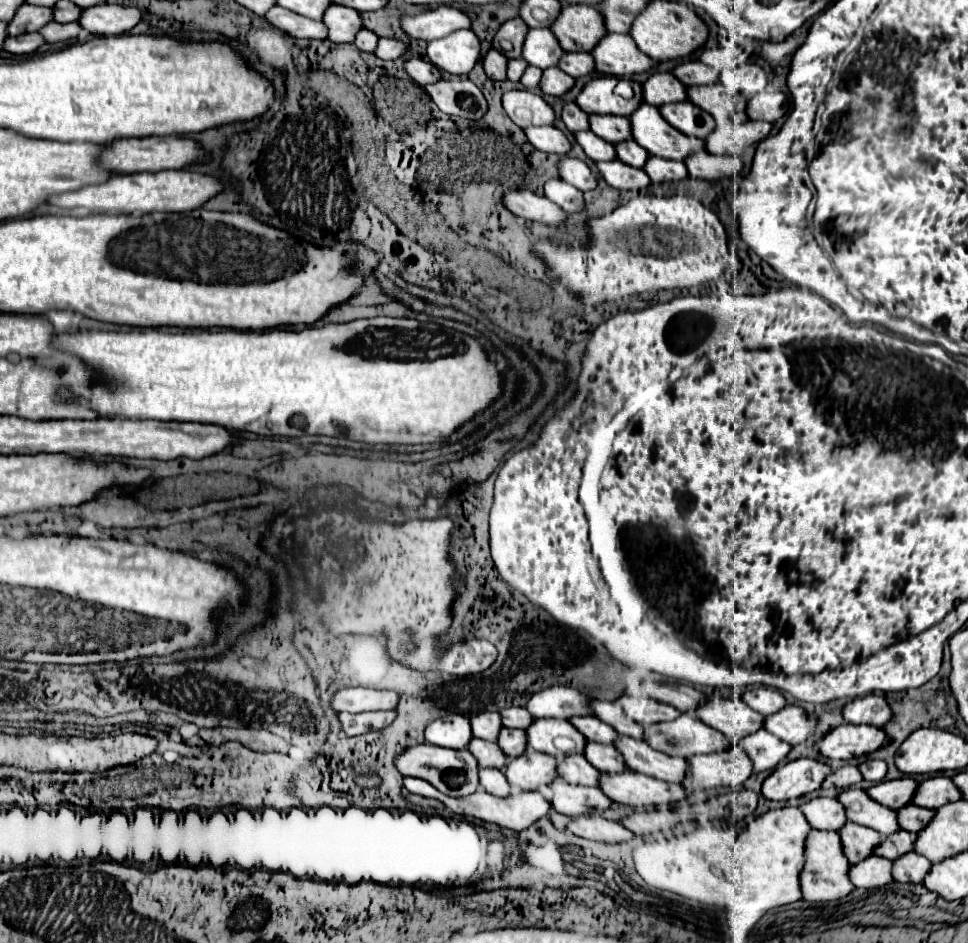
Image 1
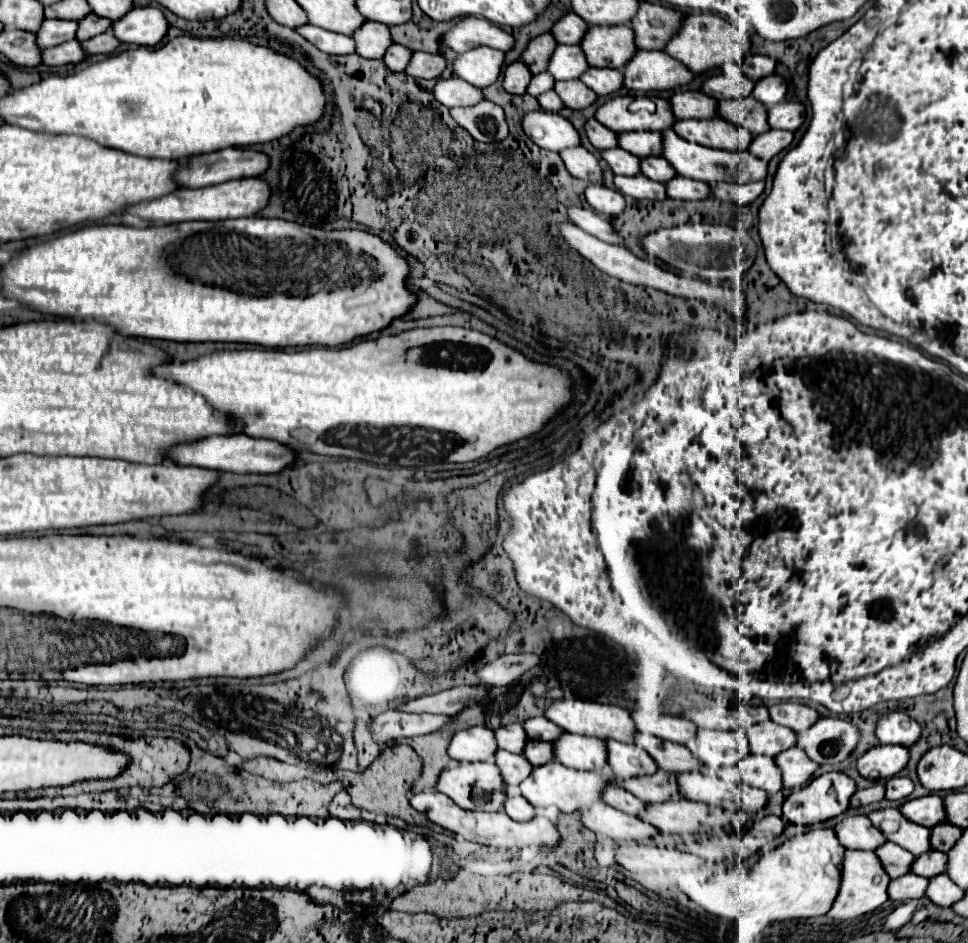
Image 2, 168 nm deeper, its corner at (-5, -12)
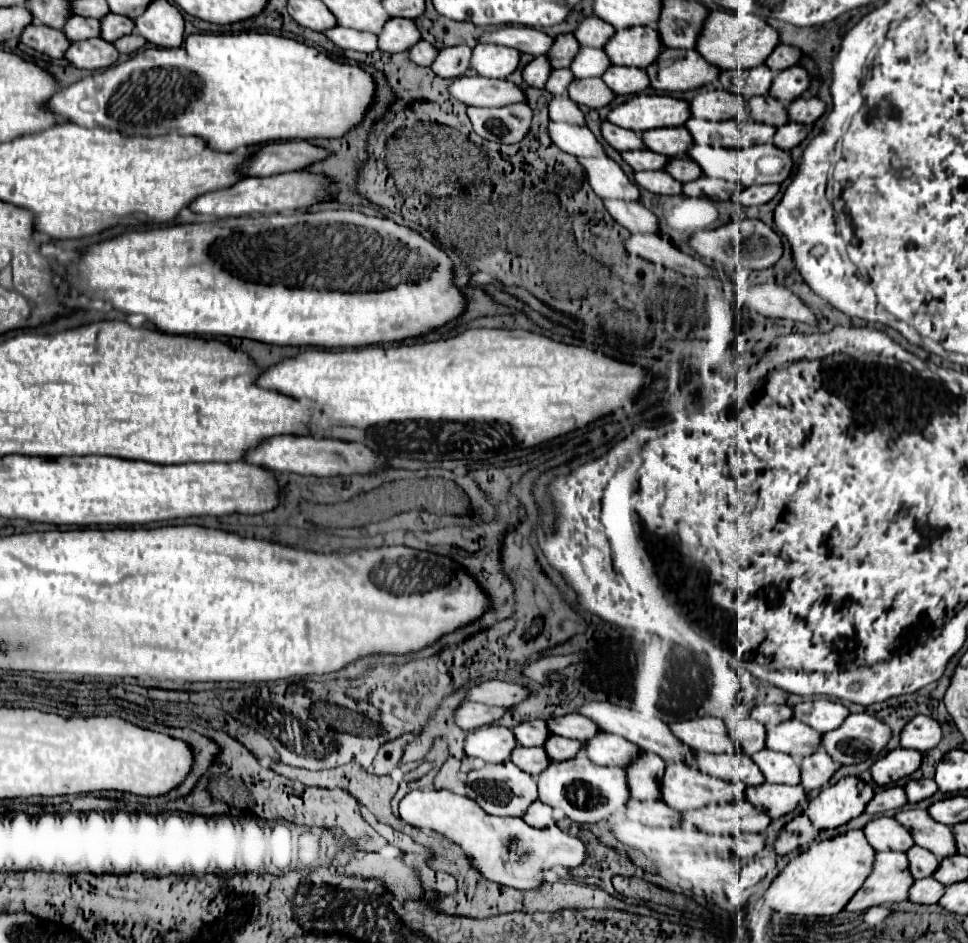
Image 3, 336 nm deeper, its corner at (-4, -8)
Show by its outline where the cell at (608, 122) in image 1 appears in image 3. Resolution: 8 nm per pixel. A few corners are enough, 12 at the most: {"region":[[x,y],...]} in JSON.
{"region":[[684,126],[646,130],[640,138],[648,150],[684,154],[692,136]]}

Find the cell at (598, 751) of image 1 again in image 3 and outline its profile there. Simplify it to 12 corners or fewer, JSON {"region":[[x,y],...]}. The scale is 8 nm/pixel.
{"region":[[670,764],[660,796],[674,810],[742,800],[744,784]]}

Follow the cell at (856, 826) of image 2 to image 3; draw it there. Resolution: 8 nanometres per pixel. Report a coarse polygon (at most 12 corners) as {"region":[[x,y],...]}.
{"region":[[880,816],[862,828],[868,844],[906,852],[914,840],[894,818]]}

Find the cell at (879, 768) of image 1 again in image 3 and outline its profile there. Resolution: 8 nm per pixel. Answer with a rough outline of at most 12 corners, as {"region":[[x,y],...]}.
{"region":[[908,780],[908,802],[920,802],[936,792],[934,780]]}

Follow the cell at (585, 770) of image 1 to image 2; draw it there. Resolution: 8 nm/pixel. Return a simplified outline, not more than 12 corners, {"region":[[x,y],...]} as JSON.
{"region":[[607,788],[603,800],[621,812],[639,816],[645,802],[625,788]]}

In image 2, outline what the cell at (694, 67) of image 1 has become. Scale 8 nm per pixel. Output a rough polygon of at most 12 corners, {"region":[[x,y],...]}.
{"region":[[717,74],[703,84],[715,100],[747,98],[755,80]]}

